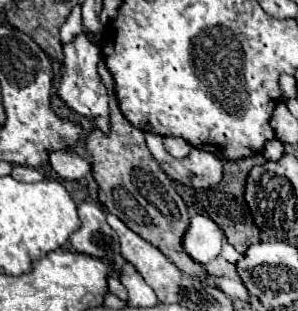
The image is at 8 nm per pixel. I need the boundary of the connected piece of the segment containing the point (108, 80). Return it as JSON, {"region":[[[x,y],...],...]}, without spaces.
{"region":[[[104,61],[98,63],[98,73],[110,91],[110,131],[90,131],[90,135],[86,137],[86,151],[92,157],[92,175],[98,183],[100,203],[108,209],[108,213],[116,215],[122,223],[126,223],[134,233],[156,245],[180,271],[194,277],[206,275],[206,269],[192,261],[182,247],[182,235],[188,229],[190,221],[184,201],[176,193],[172,181],[162,171],[158,161],[148,151],[144,133],[122,115],[114,93],[114,79]]]}

